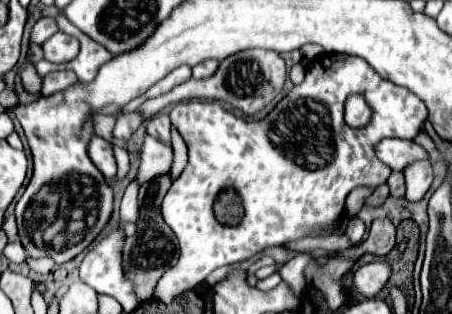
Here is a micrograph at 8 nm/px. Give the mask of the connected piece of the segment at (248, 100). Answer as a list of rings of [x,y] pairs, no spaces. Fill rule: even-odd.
[[[249,49],[249,51],[235,53],[229,59],[223,59],[213,77],[203,79],[203,81],[189,79],[187,83],[173,87],[169,93],[145,101],[139,109],[145,111],[147,113],[145,119],[149,119],[151,115],[159,113],[161,109],[165,109],[169,105],[175,105],[179,101],[187,101],[187,99],[217,99],[217,101],[225,101],[231,107],[243,111],[245,115],[255,115],[269,101],[273,101],[277,97],[277,93],[285,85],[285,79],[287,79],[287,67],[285,67],[285,61],[281,59],[279,53],[265,51],[265,49]]]

